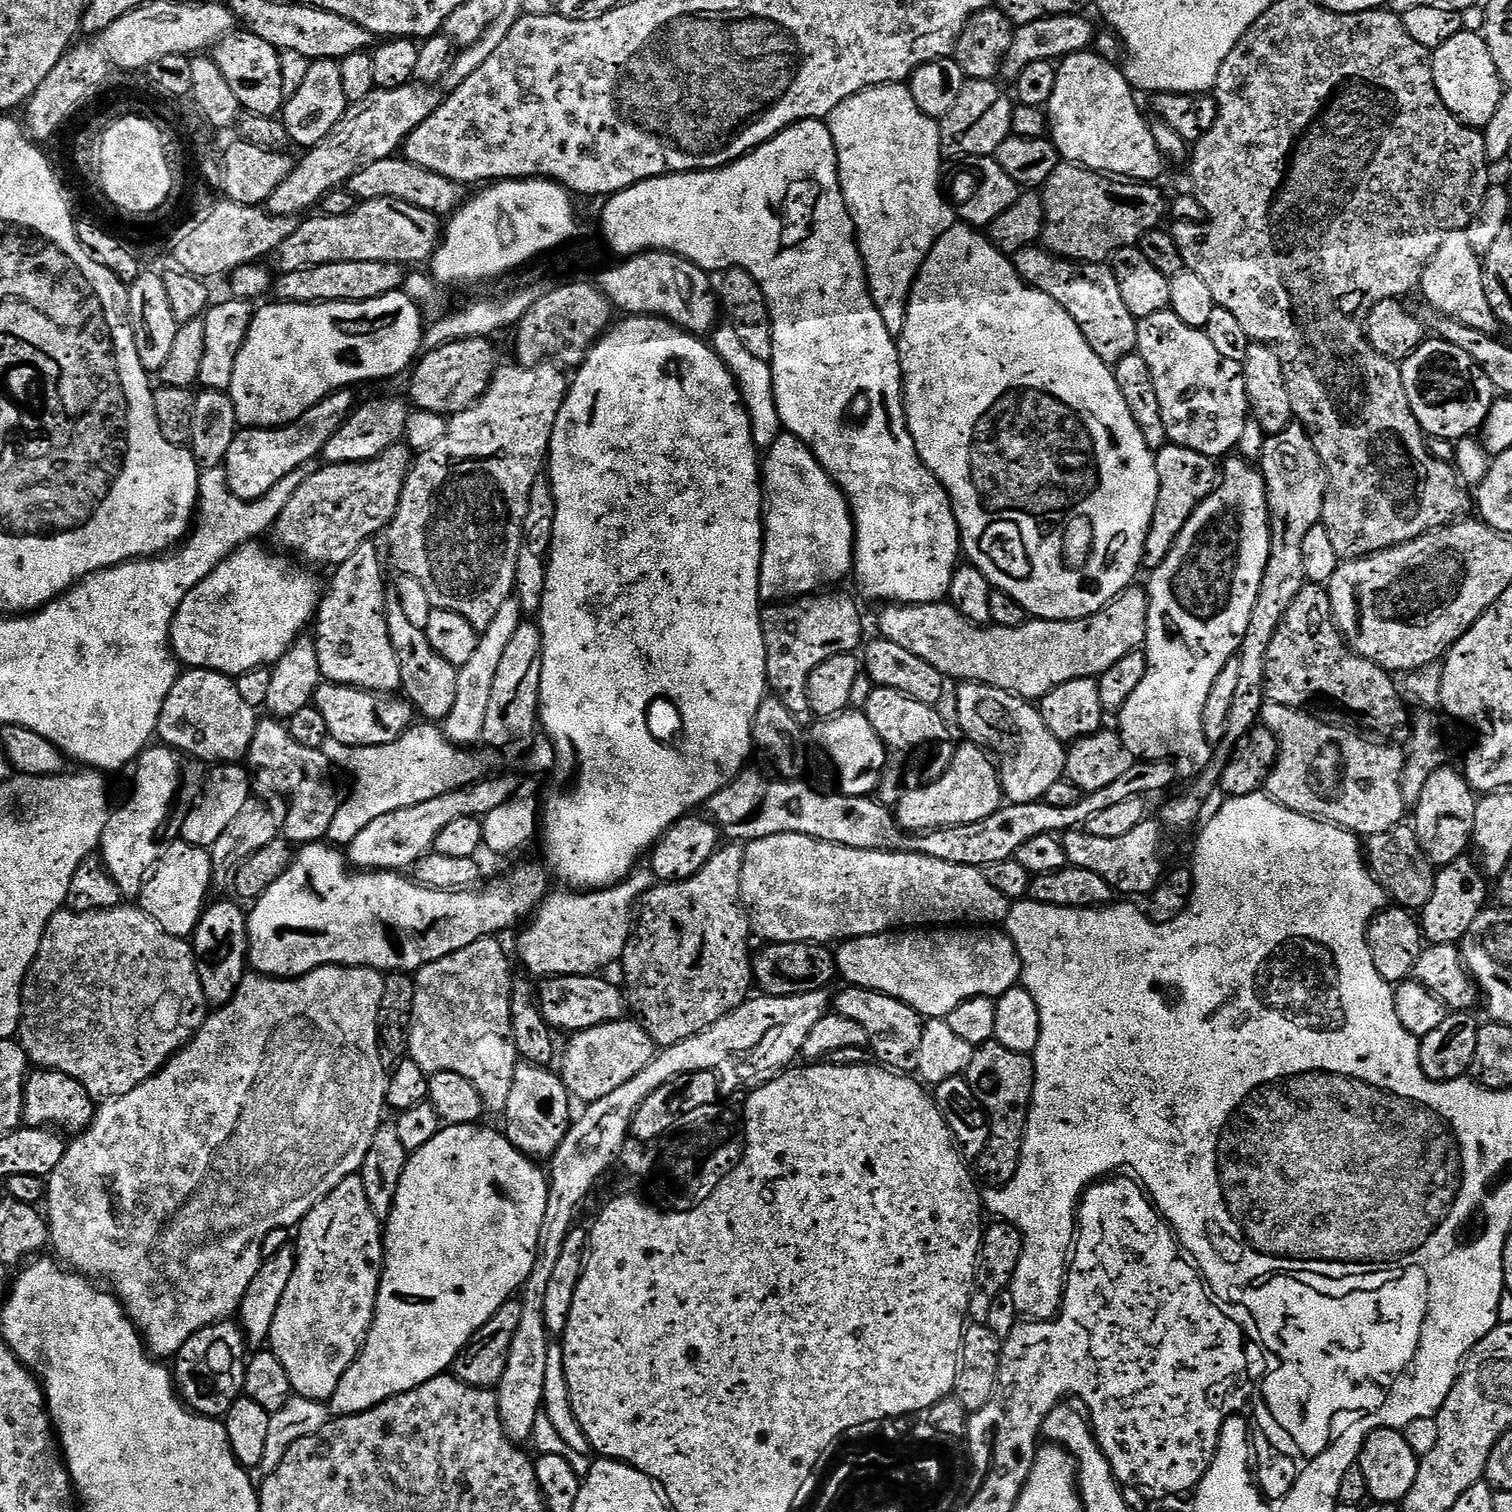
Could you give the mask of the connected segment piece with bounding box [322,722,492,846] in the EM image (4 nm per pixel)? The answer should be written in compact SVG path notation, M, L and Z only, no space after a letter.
M432 722L413 723L397 740L386 746L348 748L329 738L322 751L337 769L345 768L352 775L352 793L343 797L327 834L327 839L336 846L347 846L374 818L450 794L455 789L467 788L492 772L490 757L476 752L480 750L452 744Z

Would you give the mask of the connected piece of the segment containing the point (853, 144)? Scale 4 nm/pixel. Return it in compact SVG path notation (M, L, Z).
M904 82L899 84L878 84L874 88L863 88L861 92L855 92L853 96L838 102L838 106L834 106L832 113L826 118L826 123L830 134L834 138L842 198L846 202L846 210L850 214L852 225L856 228L856 244L860 248L864 273L868 275L868 293L872 295L872 305L876 307L878 314L882 314L882 322L886 322L886 330L890 330L892 336L899 337L904 331L908 299L912 293L912 283L916 281L916 275L920 272L920 267L926 262L934 242L938 242L938 238L942 238L942 234L946 234L946 230L950 230L954 223L952 206L948 203L945 193L942 191L940 125L926 114L922 114L918 102L914 102L911 87Z

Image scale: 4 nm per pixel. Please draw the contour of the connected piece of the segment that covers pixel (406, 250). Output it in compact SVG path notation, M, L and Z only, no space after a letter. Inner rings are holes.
M378 198L357 203L356 208L345 216L312 214L301 219L294 234L276 249L274 261L281 273L326 266L330 262L390 262L420 266L423 260L424 263L431 261L436 255L441 239L441 217L430 214L430 210L418 210L418 206L412 206L410 202Z

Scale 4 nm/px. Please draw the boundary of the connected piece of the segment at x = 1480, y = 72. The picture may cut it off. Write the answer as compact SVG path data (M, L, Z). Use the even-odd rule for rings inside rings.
M1459 32L1450 38L1450 42L1435 48L1432 52L1432 73L1442 102L1462 123L1482 130L1490 118L1494 118L1494 110L1498 110L1498 102L1506 88L1481 33Z

